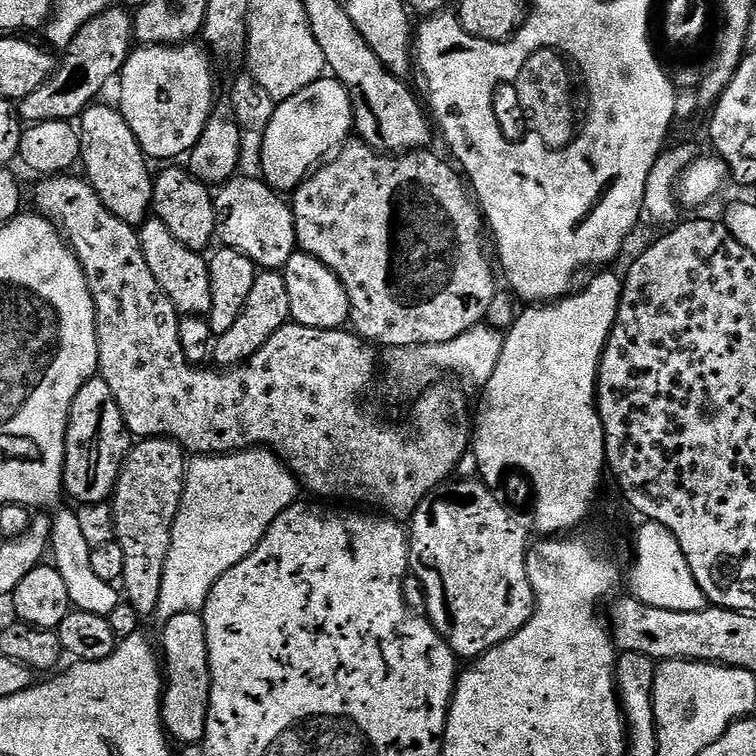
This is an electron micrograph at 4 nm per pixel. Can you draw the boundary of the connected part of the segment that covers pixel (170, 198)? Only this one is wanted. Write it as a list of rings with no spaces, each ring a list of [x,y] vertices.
[[[187,167],[164,168],[155,173],[152,182],[152,212],[155,219],[166,222],[170,234],[174,234],[174,238],[178,238],[182,246],[201,254],[207,253],[213,247],[216,240],[214,192],[209,185],[193,176]]]

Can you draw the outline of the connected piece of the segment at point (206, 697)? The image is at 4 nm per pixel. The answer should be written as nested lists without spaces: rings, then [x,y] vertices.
[[[199,612],[174,614],[174,618],[163,621],[162,628],[162,664],[163,667],[164,664],[168,667],[168,685],[165,688],[163,685],[160,700],[160,717],[164,719],[164,731],[175,743],[177,740],[177,745],[200,744],[206,730],[212,689],[204,617]]]

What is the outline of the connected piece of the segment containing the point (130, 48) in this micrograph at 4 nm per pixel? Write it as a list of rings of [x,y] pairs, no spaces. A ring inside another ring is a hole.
[[[113,6],[102,14],[90,18],[78,34],[74,34],[74,42],[67,48],[68,56],[56,65],[56,71],[48,77],[46,83],[38,86],[26,98],[18,102],[21,121],[25,125],[38,122],[58,122],[59,120],[75,121],[97,99],[96,96],[108,83],[119,77],[124,63],[134,51],[132,22],[134,16],[127,7]]]

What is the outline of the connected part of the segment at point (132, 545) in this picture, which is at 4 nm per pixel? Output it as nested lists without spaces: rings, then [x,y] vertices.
[[[144,438],[140,444],[129,451],[120,477],[116,483],[116,491],[110,497],[112,504],[112,520],[116,523],[115,543],[122,546],[122,555],[126,557],[126,570],[122,581],[122,592],[127,603],[134,606],[134,610],[141,617],[153,615],[162,594],[162,574],[166,570],[166,558],[170,554],[172,541],[172,527],[184,497],[184,477],[186,475],[186,449],[177,440],[163,438]]]

